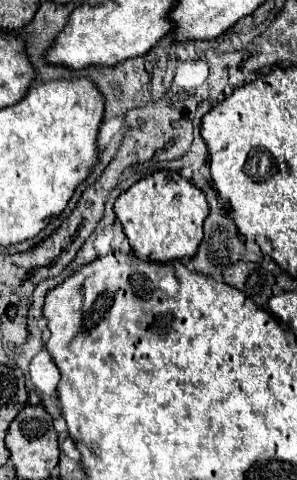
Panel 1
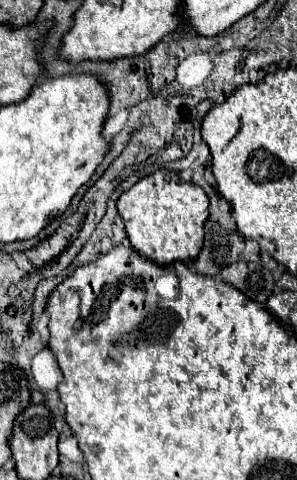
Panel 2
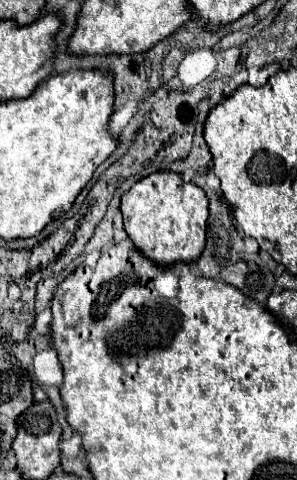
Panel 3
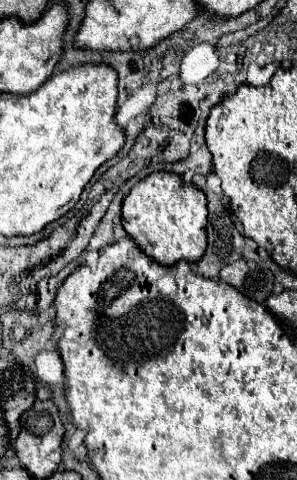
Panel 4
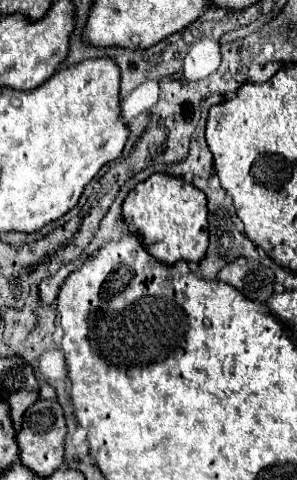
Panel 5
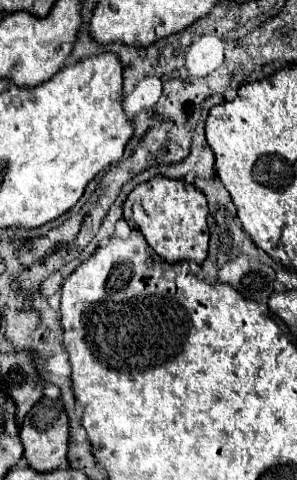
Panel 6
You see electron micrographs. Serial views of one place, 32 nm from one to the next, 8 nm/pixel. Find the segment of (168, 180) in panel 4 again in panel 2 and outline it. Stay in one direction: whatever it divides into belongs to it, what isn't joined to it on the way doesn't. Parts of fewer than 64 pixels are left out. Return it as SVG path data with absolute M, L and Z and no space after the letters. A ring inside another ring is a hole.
M158 170L138 180L118 200L118 212L124 220L128 240L140 256L156 264L176 260L196 260L204 244L204 222L208 218L208 196L200 186L180 180L172 170Z

